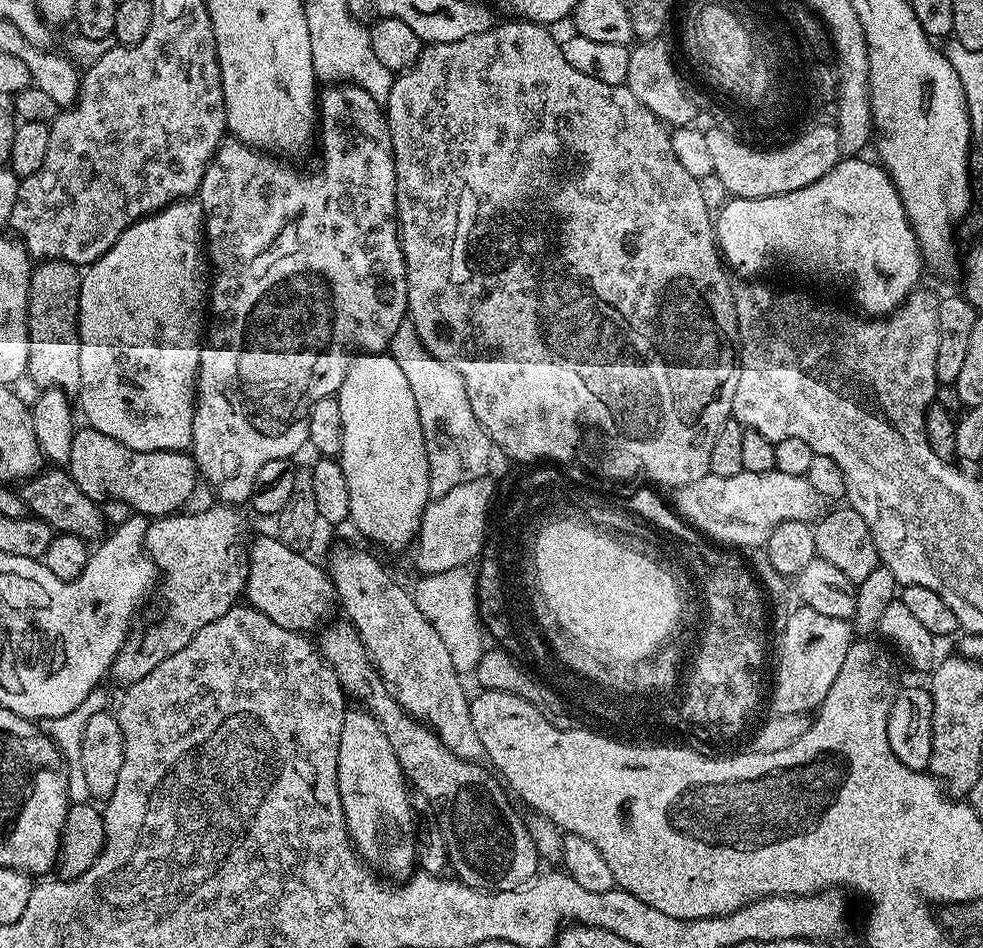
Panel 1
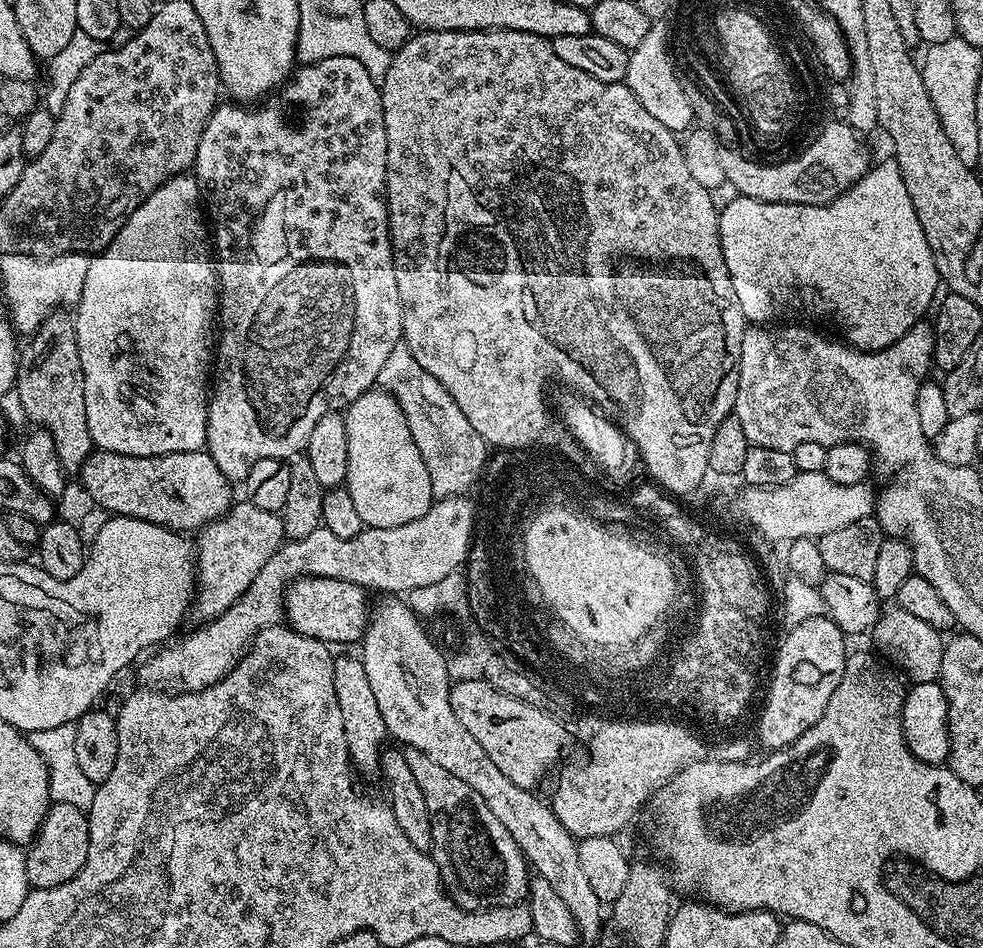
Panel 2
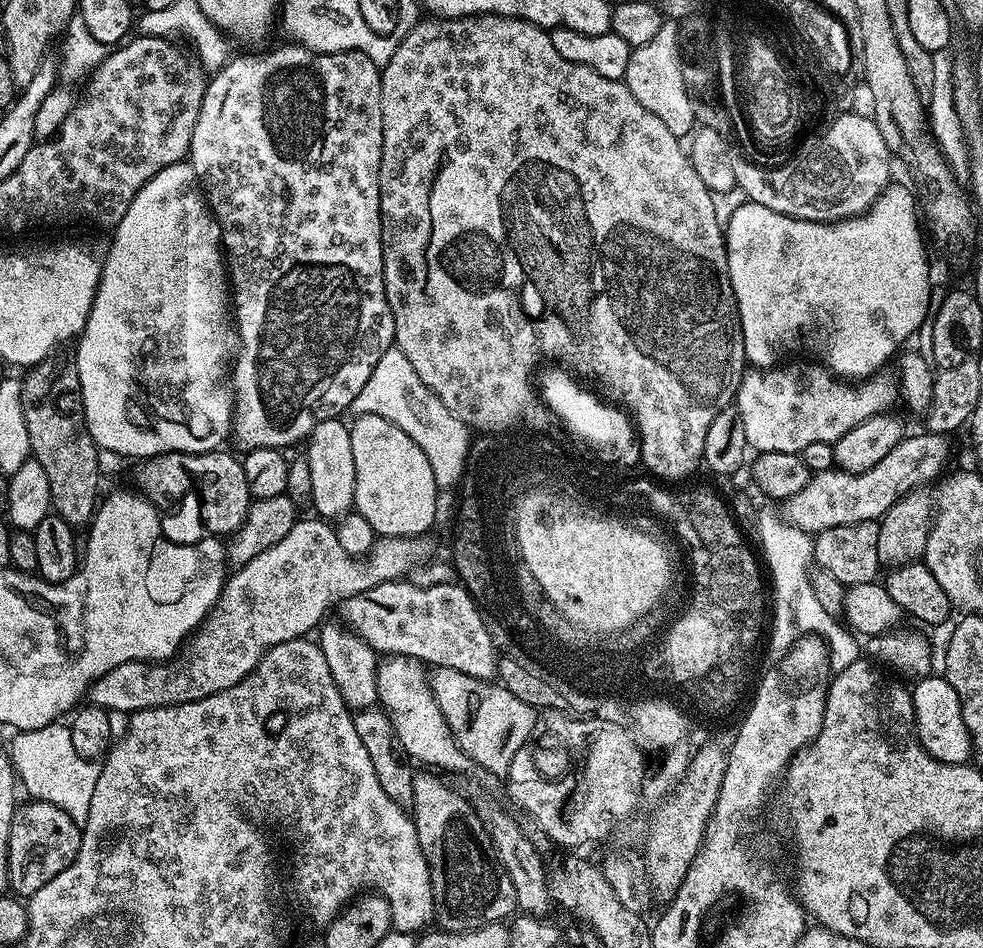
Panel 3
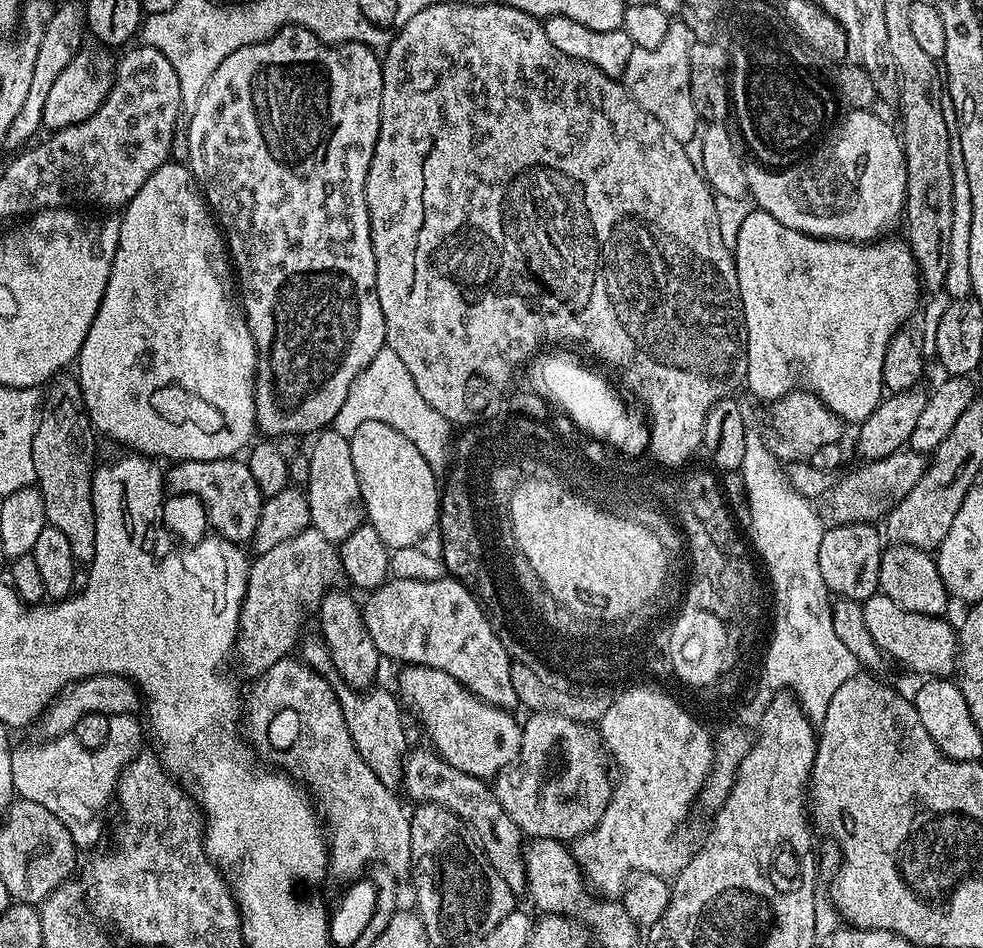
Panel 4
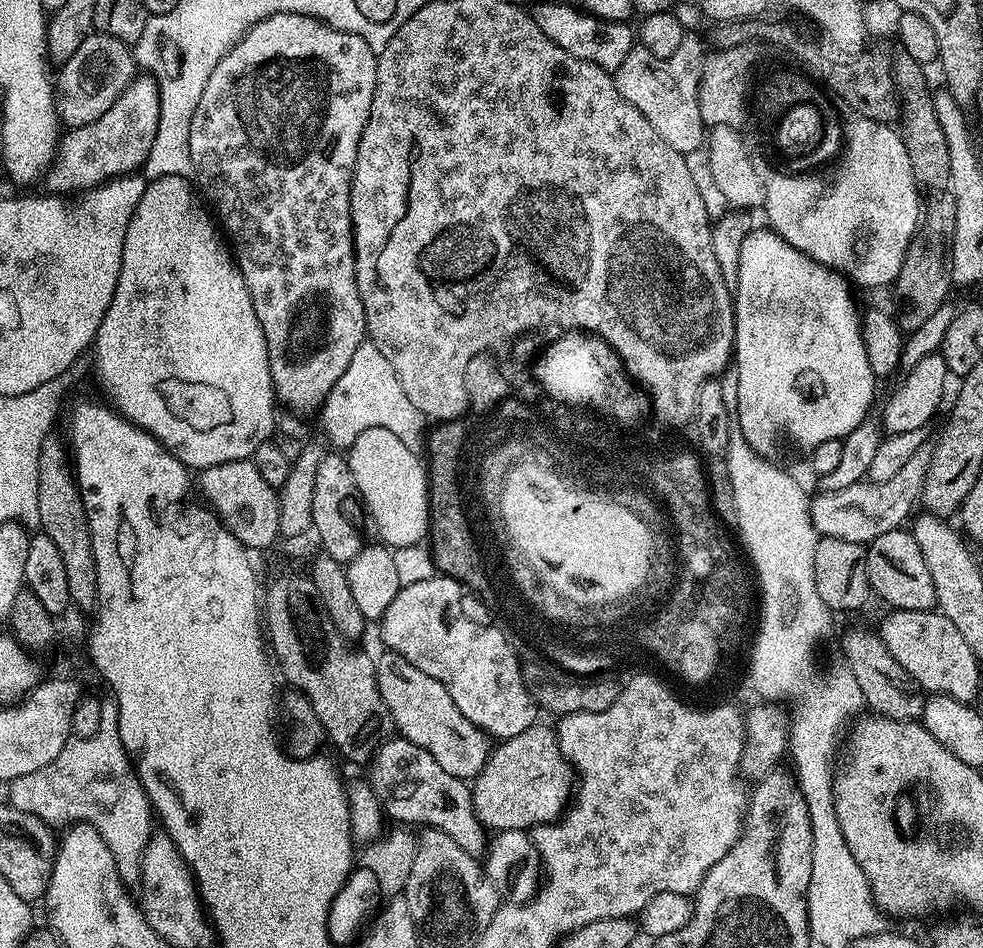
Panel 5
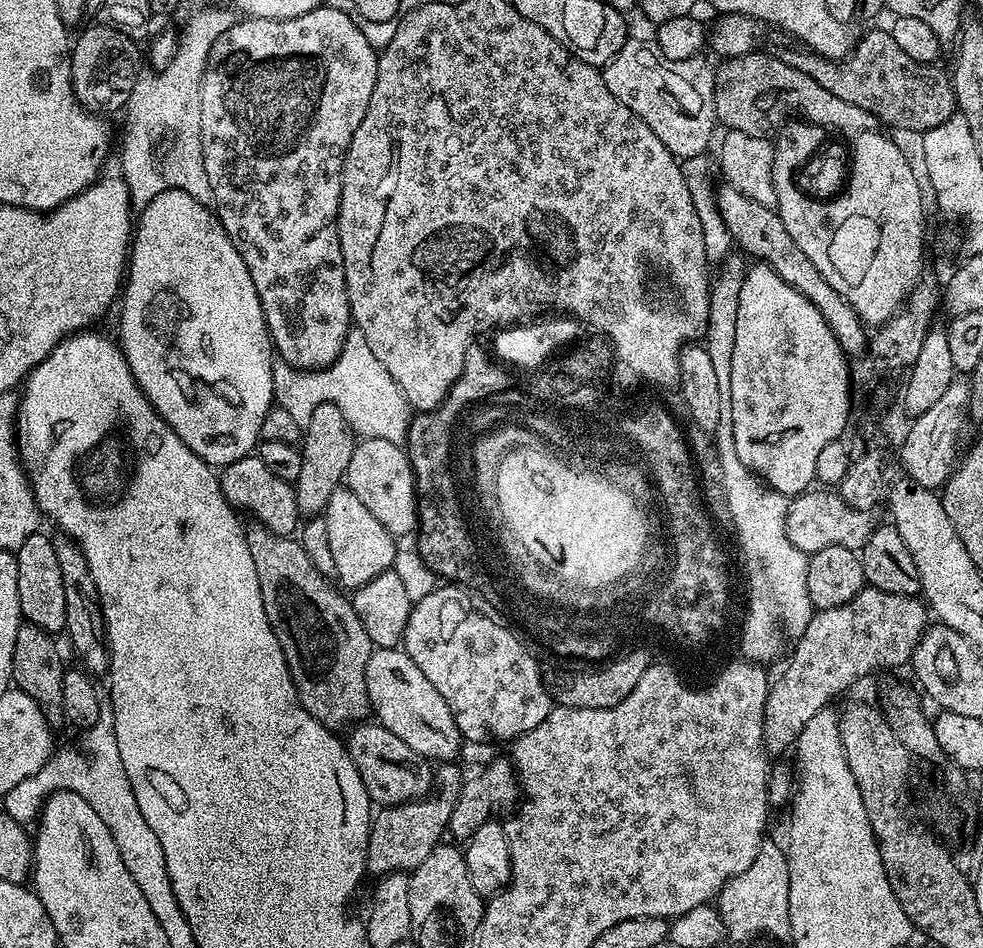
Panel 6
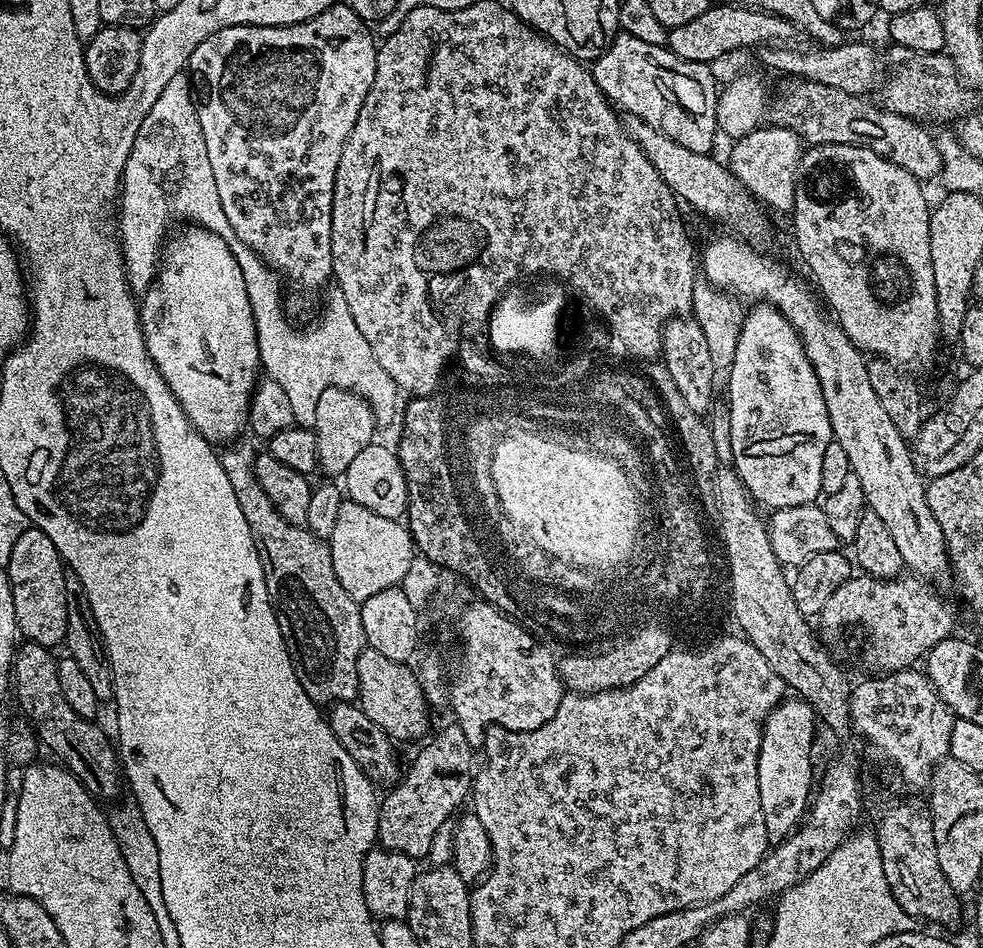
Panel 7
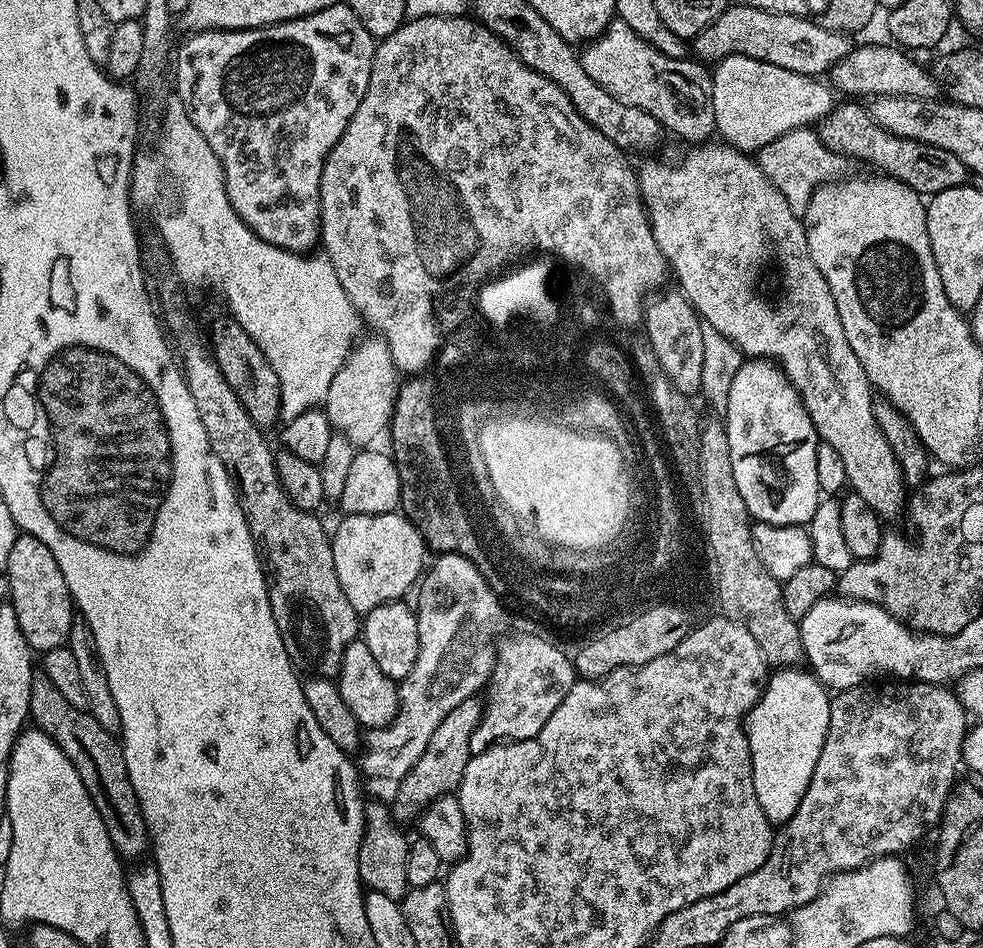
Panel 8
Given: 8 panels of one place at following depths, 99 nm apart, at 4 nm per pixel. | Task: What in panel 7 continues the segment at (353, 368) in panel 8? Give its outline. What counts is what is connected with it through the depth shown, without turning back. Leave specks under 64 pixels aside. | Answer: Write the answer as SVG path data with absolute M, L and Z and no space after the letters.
M327 388L318 394L314 410L314 431L318 442L319 471L328 475L325 477L340 478L350 462L354 462L355 456L373 443L375 436L372 435L378 431L378 425L368 401L358 393L351 388Z

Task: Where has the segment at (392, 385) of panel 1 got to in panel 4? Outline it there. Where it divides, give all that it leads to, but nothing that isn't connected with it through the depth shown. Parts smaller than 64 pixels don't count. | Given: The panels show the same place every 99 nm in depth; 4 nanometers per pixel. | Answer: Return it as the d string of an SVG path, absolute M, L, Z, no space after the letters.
M362 422L350 439L367 523L378 530L378 538L382 538L389 550L419 545L420 539L437 527L440 518L441 489L437 473L430 470L426 458L418 454L410 438L398 434L386 422Z

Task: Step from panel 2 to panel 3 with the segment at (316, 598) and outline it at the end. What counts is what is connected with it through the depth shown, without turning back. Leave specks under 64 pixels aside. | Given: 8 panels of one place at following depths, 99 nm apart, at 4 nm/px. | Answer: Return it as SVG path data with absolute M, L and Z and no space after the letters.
M407 579L391 580L346 598L339 612L339 619L377 654L412 656L433 669L462 670L479 680L496 676L497 646L471 594L459 583L419 588Z

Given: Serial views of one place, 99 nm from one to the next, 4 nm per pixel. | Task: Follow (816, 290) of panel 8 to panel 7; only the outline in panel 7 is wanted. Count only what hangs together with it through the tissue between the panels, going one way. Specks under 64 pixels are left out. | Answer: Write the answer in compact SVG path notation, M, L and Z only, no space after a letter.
M728 234L720 235L724 236L710 241L704 248L702 276L714 287L733 297L743 298L748 302L771 304L792 323L794 330L800 335L800 341L804 343L804 353L808 356L814 374L822 386L822 398L826 398L826 410L830 414L832 439L842 446L842 450L846 450L846 458L850 458L852 475L858 478L858 482L862 482L867 511L878 514L878 518L882 518L882 523L890 529L890 535L894 537L894 543L898 546L898 551L904 559L905 569L909 573L929 582L946 579L947 576L950 576L948 539L942 534L942 526L938 526L938 518L934 518L928 505L926 480L920 469L916 467L914 452L909 441L905 440L902 434L898 434L898 426L894 426L894 422L890 422L890 414L886 414L882 402L878 402L878 394L874 394L873 388L870 387L868 360L865 353L850 342L848 335L825 311L817 293L811 287L808 289L806 285L799 284L788 273L786 265L779 264L772 256L763 256L762 253L756 252L760 250L751 244L745 244L739 238L733 238Z

